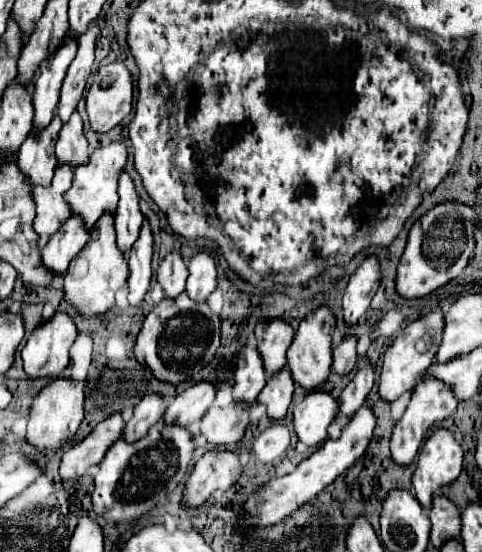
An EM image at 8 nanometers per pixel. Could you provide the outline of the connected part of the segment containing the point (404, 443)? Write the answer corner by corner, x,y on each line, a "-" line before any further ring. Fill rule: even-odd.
427,377
423,379
415,389
413,389
413,395
411,395
411,401
401,417
401,421
397,421
395,429
393,429
393,437
391,437
391,455
395,459
395,463
399,465
409,465
417,451
419,451
419,445
425,437
425,433
429,431
431,425
447,419
457,407
457,399
455,399
455,393
453,393
453,387
445,381
439,381
439,379
433,379
433,377

